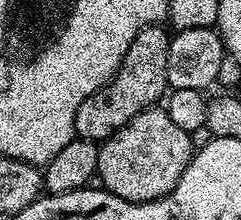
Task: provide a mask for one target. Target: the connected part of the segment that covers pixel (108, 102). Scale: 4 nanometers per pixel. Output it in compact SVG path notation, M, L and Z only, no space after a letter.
M163 24L147 25L145 29L138 31L116 74L102 88L94 91L94 95L90 95L90 99L86 99L82 107L78 107L74 115L76 137L95 143L105 141L107 137L114 135L114 131L126 127L126 123L130 123L134 115L153 108L159 102L156 100L160 96L161 100L169 88L166 79L166 55L169 51L170 33Z

